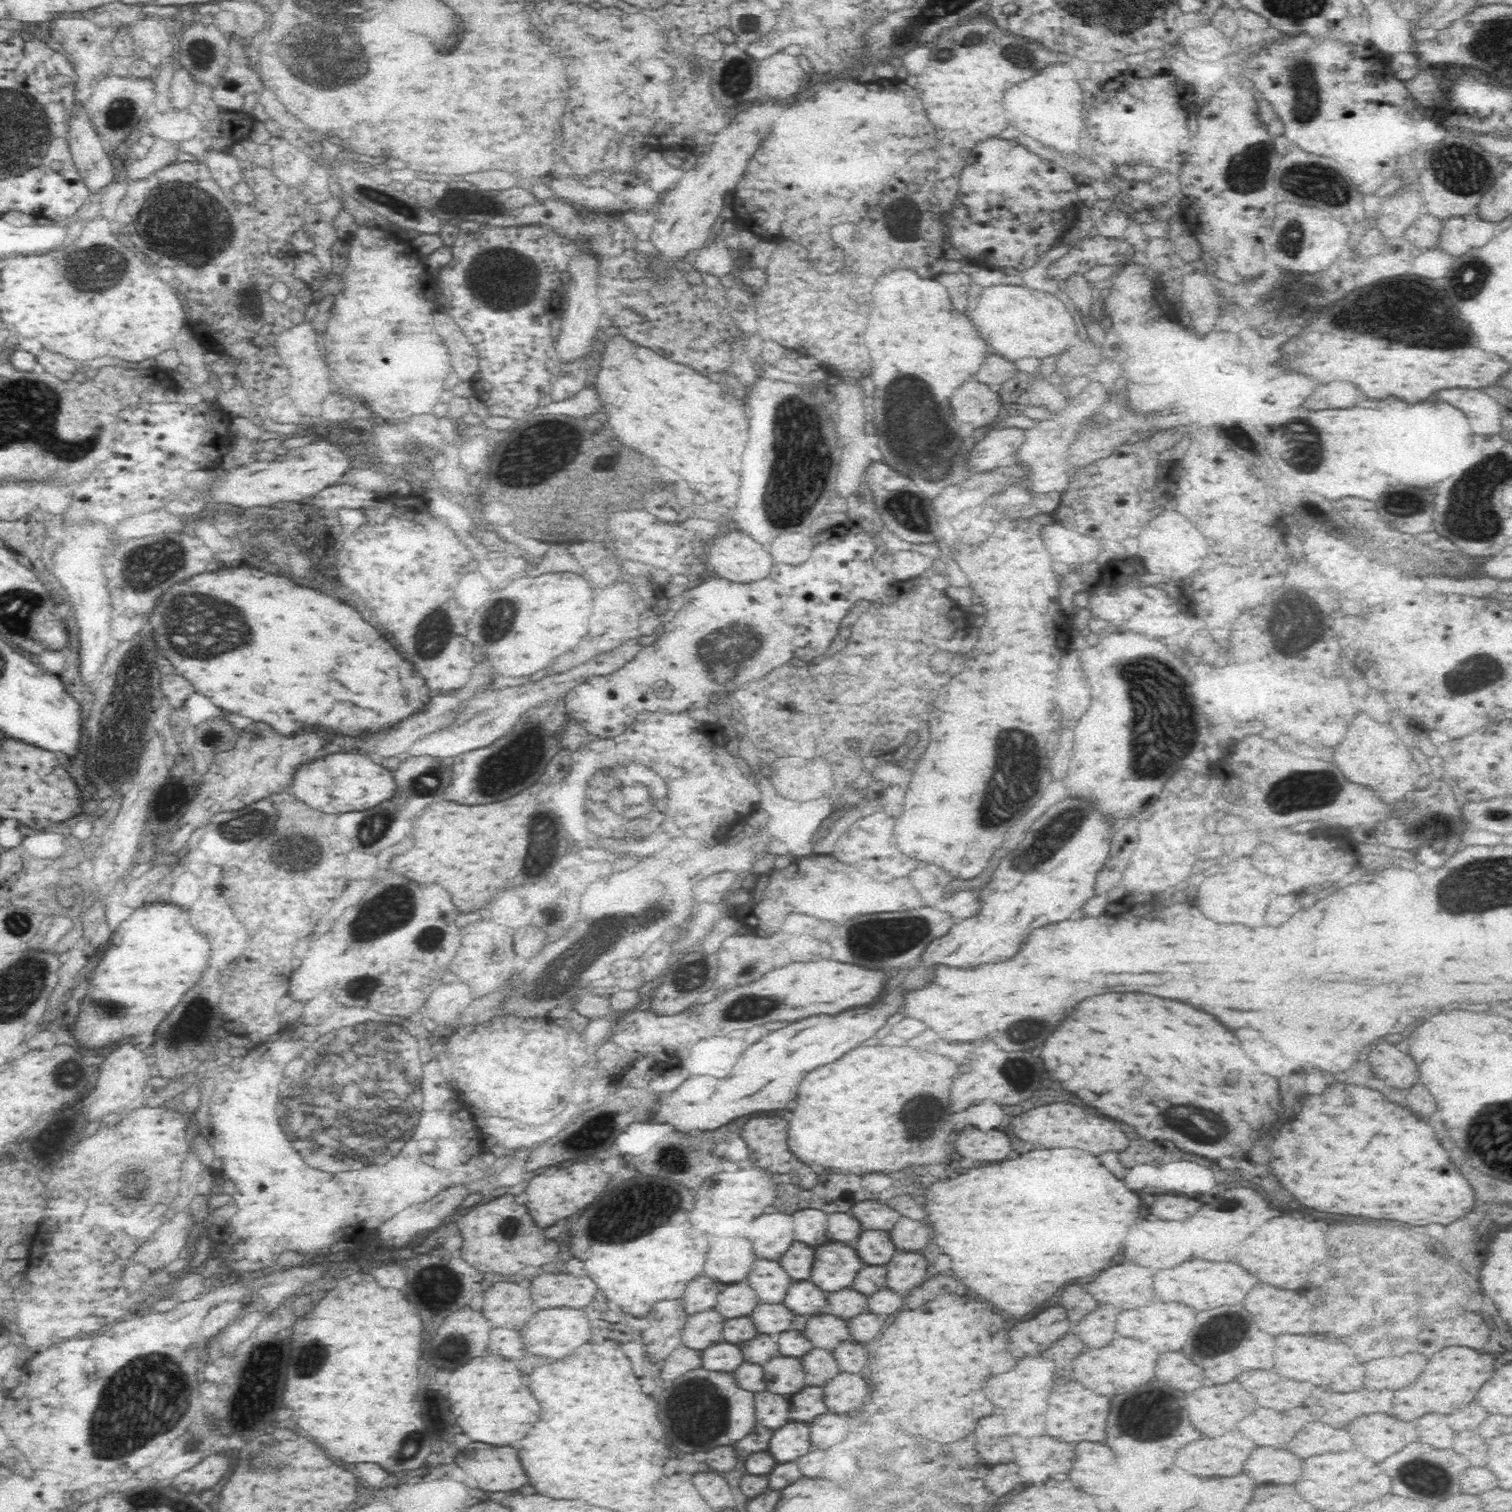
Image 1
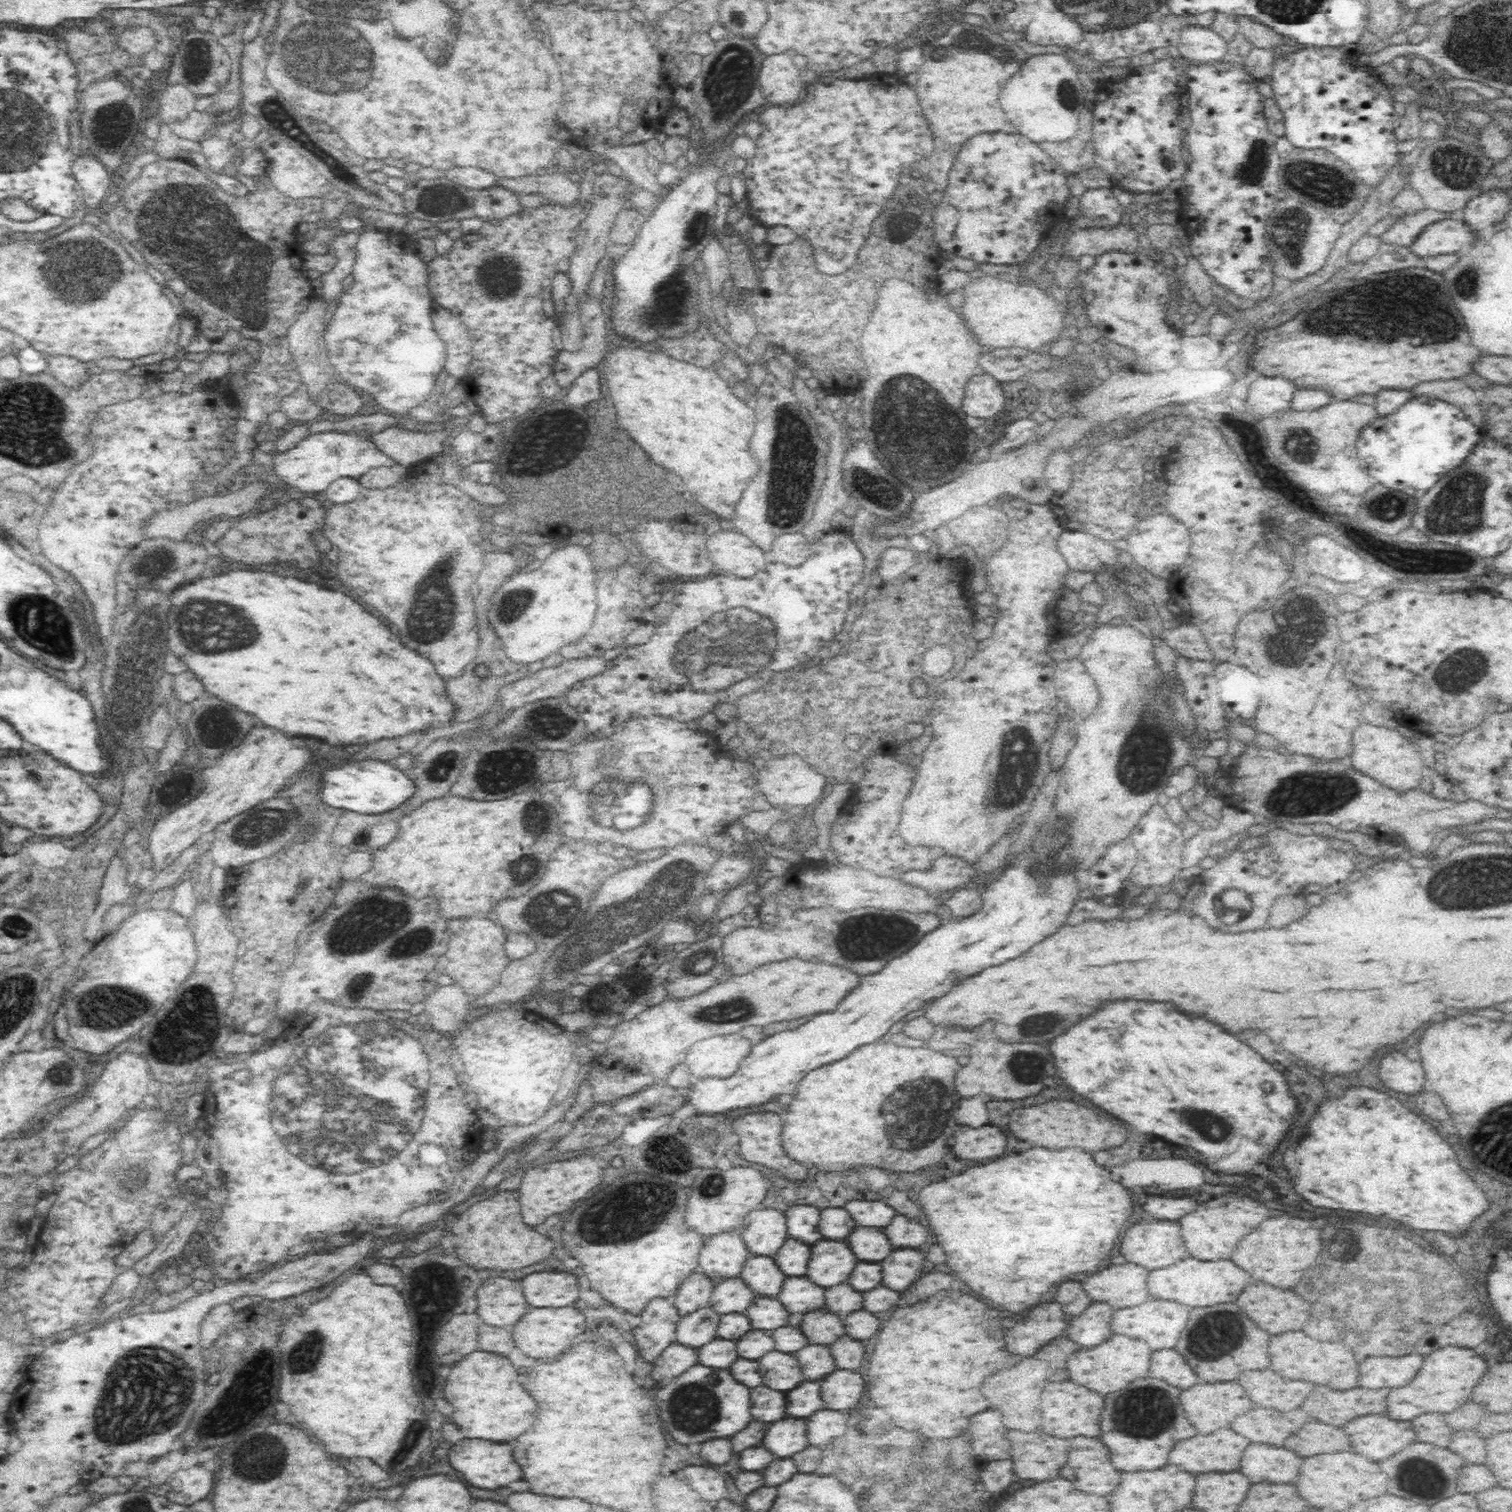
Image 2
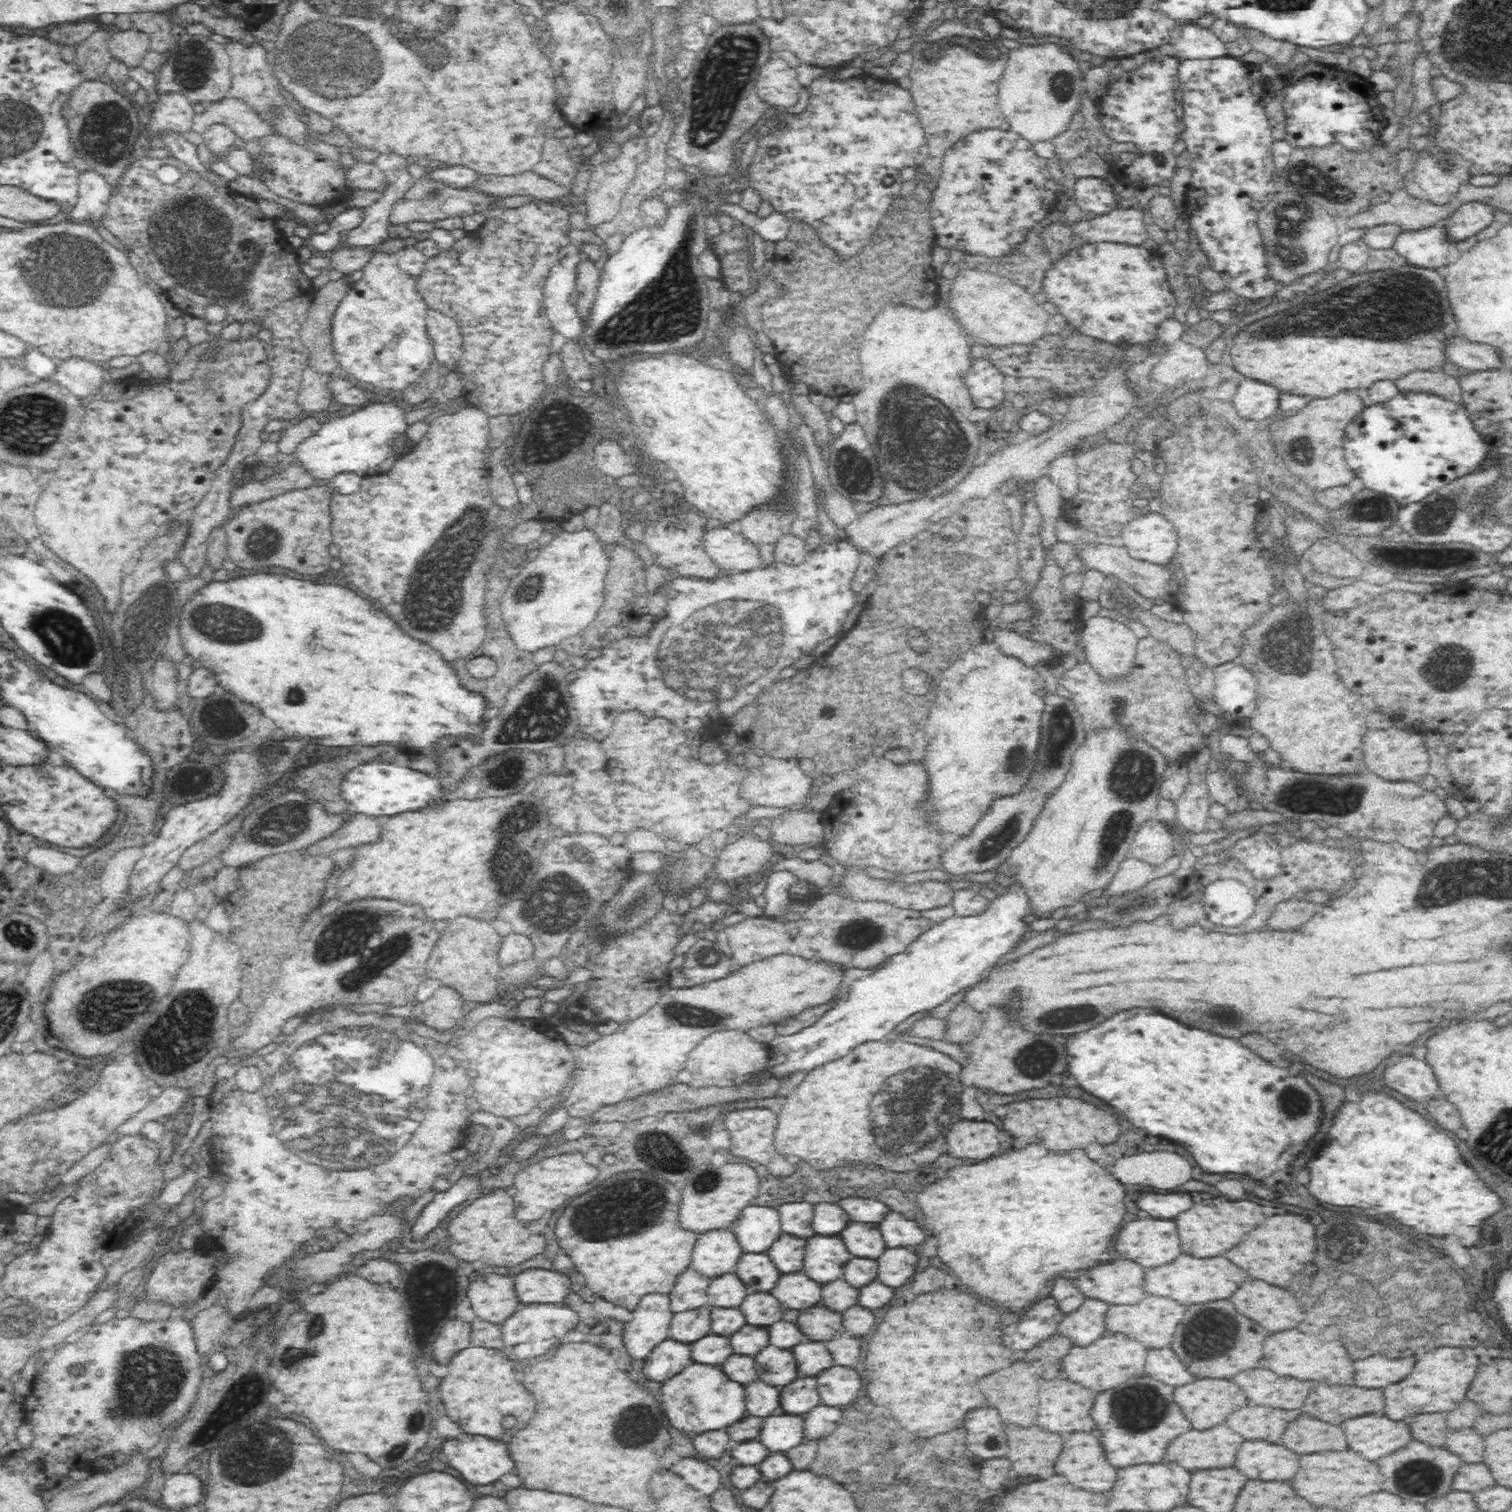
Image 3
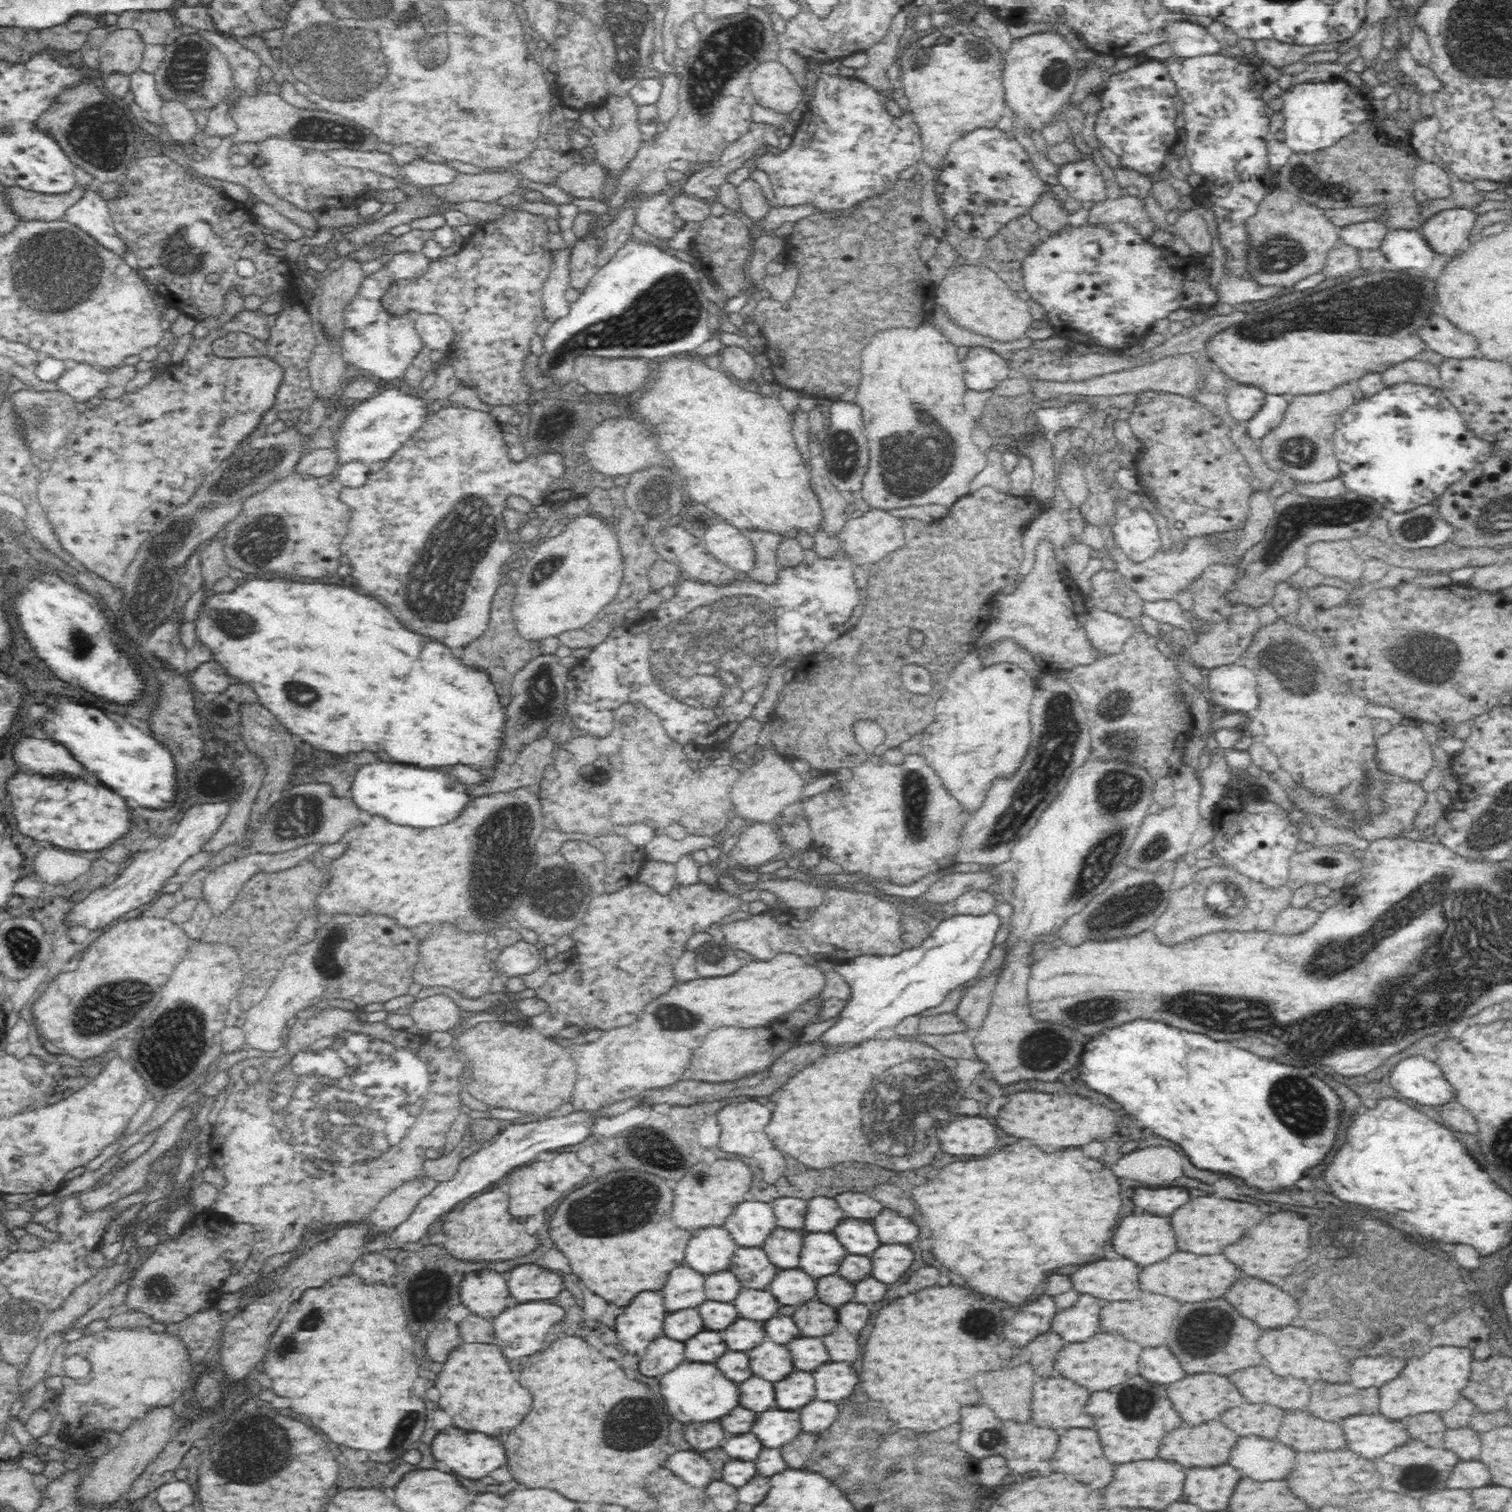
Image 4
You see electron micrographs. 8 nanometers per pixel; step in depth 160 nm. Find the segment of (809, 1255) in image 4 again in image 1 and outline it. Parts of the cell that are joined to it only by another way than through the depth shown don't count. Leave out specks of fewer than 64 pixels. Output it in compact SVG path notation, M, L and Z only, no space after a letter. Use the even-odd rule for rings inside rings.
M840 1242L815 1247L812 1282L826 1292L836 1292L848 1288L854 1282L858 1270L866 1264L856 1256L856 1252Z

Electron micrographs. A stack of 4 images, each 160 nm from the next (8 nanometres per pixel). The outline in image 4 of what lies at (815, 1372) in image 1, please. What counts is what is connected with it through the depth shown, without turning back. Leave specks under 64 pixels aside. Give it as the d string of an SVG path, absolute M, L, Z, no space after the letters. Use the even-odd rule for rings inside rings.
M798 1338L794 1342L788 1344L790 1352L792 1352L792 1360L794 1366L798 1370L806 1370L806 1372L814 1372L818 1366L830 1362L828 1350L822 1344L821 1338Z

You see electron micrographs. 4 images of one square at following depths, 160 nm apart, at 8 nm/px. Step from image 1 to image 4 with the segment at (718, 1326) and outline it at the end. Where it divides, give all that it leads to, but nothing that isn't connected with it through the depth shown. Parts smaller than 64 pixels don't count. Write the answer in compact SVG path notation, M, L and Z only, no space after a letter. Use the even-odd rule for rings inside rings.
M685 1308L672 1311L665 1318L664 1335L680 1342L686 1342L692 1336L704 1330L704 1320L700 1316L700 1309Z

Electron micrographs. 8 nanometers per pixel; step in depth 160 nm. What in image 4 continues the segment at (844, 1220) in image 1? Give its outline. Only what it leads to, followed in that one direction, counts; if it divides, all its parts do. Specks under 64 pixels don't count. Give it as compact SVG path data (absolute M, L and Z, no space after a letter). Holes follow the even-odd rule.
M816 1196L807 1201L805 1231L830 1233L845 1219L846 1213L833 1198Z

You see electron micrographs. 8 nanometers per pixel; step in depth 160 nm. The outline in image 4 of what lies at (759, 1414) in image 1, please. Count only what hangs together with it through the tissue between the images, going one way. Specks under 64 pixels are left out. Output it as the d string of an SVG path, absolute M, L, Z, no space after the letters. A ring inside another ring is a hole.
M754 1376L754 1378L738 1384L738 1388L740 1388L740 1406L754 1410L754 1412L777 1408L772 1382L766 1382L766 1380Z

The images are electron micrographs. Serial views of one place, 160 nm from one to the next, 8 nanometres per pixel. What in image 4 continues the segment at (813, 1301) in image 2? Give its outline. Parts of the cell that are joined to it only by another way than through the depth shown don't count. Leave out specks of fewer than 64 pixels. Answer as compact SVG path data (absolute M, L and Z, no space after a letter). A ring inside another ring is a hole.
M799 1268L778 1271L774 1284L769 1284L768 1288L772 1288L774 1296L784 1306L804 1304L816 1296L816 1280Z

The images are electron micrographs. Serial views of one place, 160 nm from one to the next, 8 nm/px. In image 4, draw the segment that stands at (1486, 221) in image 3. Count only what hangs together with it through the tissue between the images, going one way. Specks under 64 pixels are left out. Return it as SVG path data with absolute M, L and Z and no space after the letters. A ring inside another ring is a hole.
M1466 208L1438 212L1423 222L1422 234L1438 254L1454 256L1470 243L1478 216L1474 210Z

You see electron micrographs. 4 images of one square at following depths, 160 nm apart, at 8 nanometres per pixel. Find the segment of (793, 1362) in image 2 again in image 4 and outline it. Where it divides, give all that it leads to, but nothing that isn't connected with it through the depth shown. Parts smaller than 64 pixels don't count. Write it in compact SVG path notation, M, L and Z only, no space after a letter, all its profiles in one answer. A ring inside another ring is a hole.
M762 1342L754 1350L748 1352L752 1372L764 1380L778 1382L784 1380L790 1372L794 1372L792 1358L786 1346L774 1342Z

